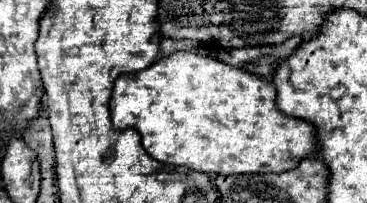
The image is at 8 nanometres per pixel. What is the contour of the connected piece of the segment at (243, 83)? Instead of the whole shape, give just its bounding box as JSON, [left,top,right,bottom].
[110,51,316,175]

